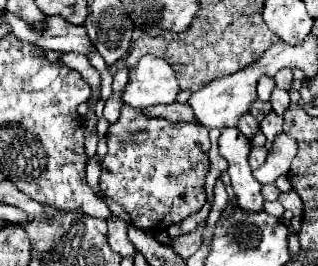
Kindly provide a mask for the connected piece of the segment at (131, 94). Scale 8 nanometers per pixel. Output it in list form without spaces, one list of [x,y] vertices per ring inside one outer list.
[[[143,56],[135,68],[129,72],[129,82],[123,88],[123,102],[127,102],[133,108],[149,108],[155,104],[173,104],[179,94],[179,84],[175,78],[175,70],[171,64],[167,64],[163,58],[155,56]]]

